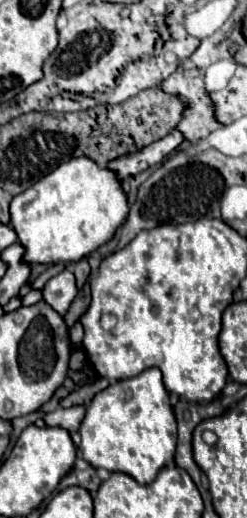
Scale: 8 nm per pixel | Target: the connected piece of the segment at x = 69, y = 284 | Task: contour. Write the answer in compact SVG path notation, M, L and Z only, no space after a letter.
M63 269L59 275L51 277L43 287L43 301L47 301L47 305L53 307L61 317L65 317L75 297L77 297L75 277L69 269Z

